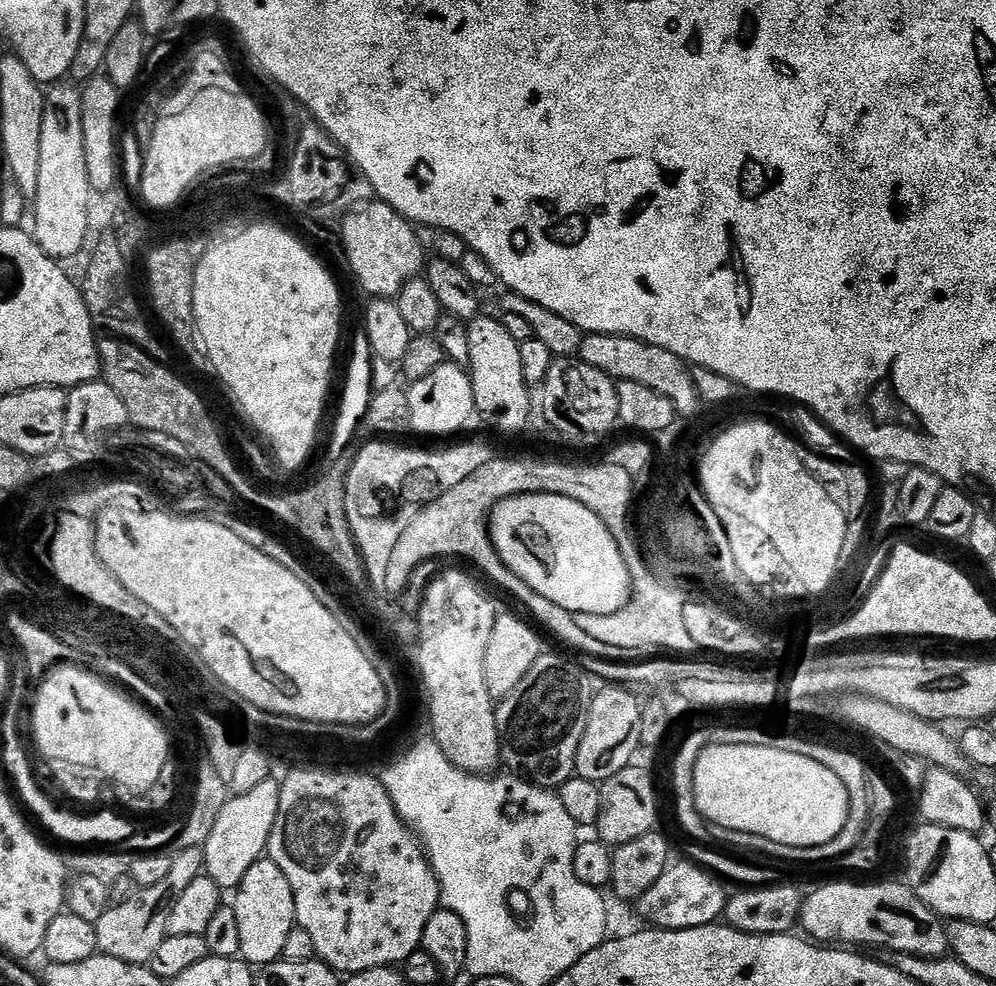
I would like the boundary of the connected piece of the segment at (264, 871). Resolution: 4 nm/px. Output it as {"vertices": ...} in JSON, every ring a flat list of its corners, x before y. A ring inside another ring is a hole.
{"vertices":[[261,858,246,870,239,888,235,889,236,901,231,905,234,914,238,914,238,931,242,937,240,956,249,965,263,966,273,964,282,957,282,946,286,946,286,937,290,930,297,927,294,910,294,890,286,882,286,874,267,858]]}

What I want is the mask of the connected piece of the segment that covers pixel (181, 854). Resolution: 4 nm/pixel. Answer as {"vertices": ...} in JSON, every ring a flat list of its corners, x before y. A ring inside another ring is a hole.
{"vertices":[[190,848,177,851,172,856,170,872,162,882,149,888,133,891,133,896,128,896,124,901,113,903,98,918,96,923,96,946,101,956,118,958,127,964,147,965,151,961,154,950,162,943,162,938,168,935,166,918,170,918,170,906,204,872,204,849]]}

